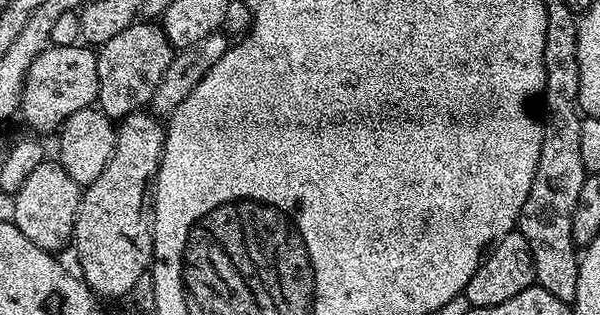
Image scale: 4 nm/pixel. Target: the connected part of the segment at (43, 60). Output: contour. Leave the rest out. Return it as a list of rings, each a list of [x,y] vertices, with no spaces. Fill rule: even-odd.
[[[50,45],[43,53],[39,53],[39,57],[35,57],[35,61],[31,65],[31,69],[25,78],[25,88],[21,94],[21,105],[19,108],[20,118],[25,118],[25,123],[30,127],[30,132],[41,133],[37,131],[53,131],[56,132],[61,124],[67,121],[67,117],[71,117],[71,113],[79,113],[79,109],[84,107],[92,107],[97,103],[97,94],[99,93],[99,69],[97,68],[97,51],[94,48],[85,47],[86,45],[78,45],[76,47],[54,47]]]

